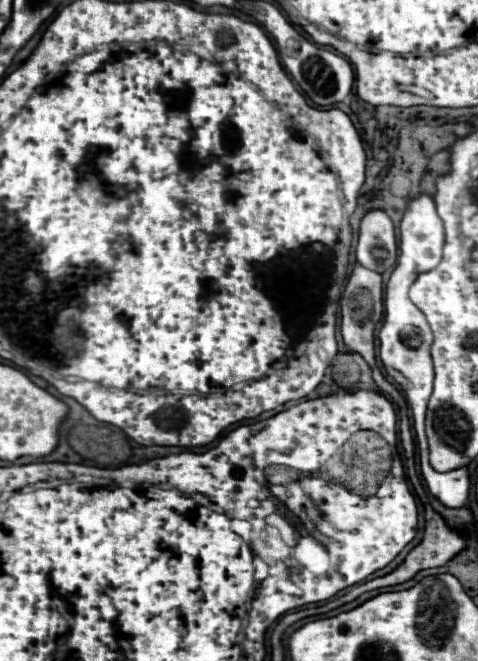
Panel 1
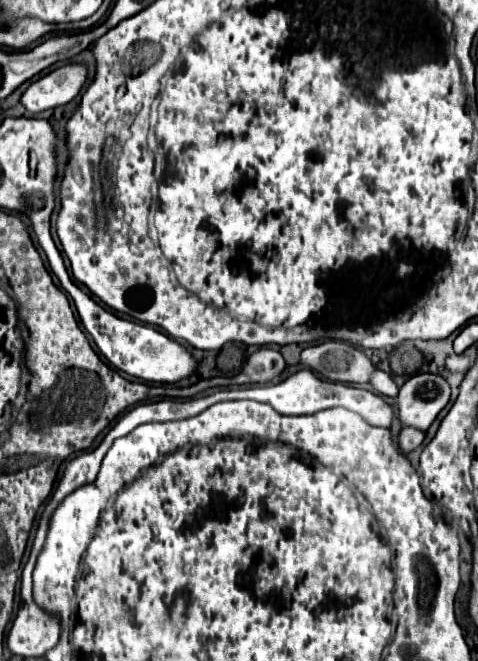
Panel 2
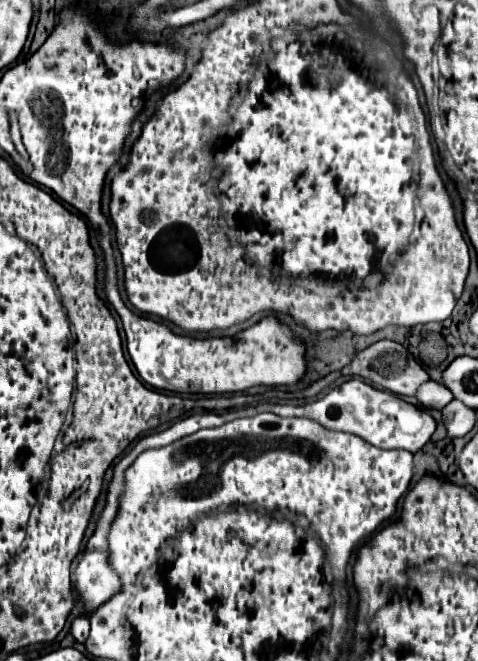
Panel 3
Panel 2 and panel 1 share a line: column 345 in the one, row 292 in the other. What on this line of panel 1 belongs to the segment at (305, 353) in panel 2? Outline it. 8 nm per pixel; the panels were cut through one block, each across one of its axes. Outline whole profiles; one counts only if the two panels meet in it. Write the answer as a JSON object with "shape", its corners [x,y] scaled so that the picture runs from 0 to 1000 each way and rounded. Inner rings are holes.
{"shape":[[[741,396],[736,415],[732,415],[728,430],[724,430],[724,436],[715,442],[715,451],[711,451],[711,466],[715,466],[715,496],[711,499],[715,499],[720,520],[736,533],[749,533],[766,542],[766,548],[778,554],[778,569],[782,569],[782,578],[795,584],[795,590],[828,593],[828,587],[808,575],[808,569],[799,566],[799,560],[787,551],[782,499],[787,499],[787,490],[795,487],[799,472],[803,472],[803,463],[799,463],[799,415],[782,411],[782,408],[770,408],[770,405],[757,405],[757,399]]]}

